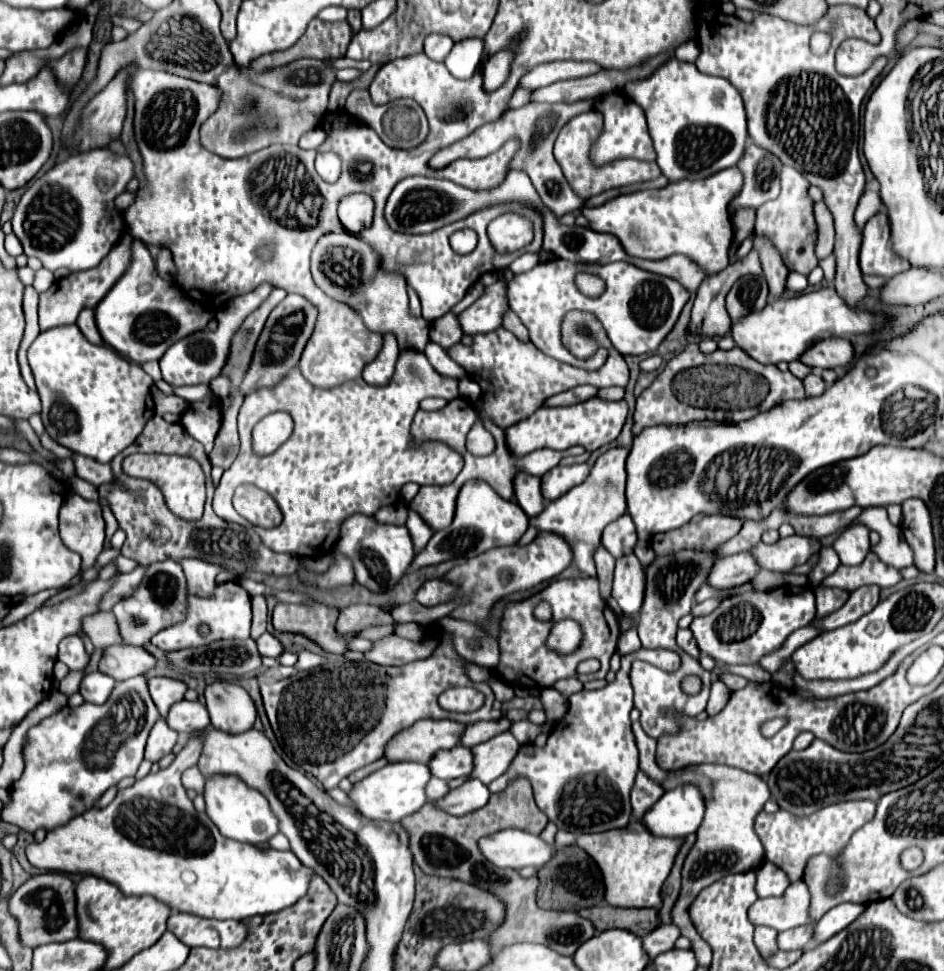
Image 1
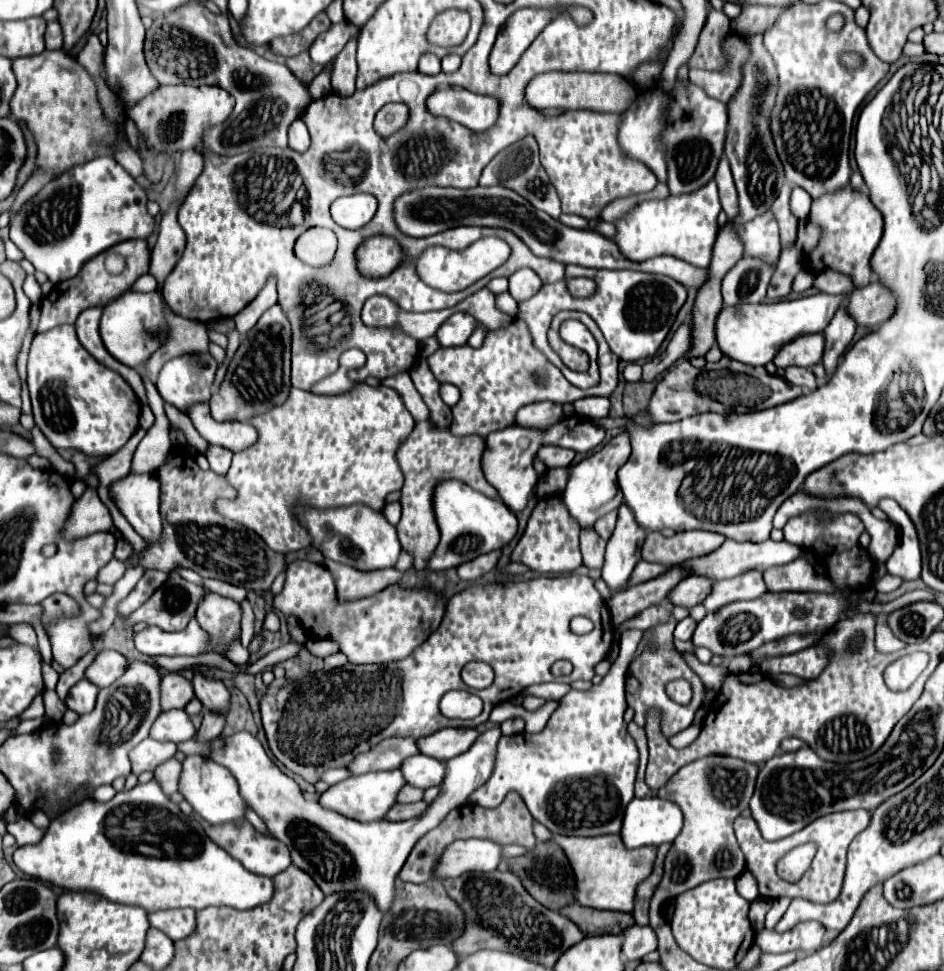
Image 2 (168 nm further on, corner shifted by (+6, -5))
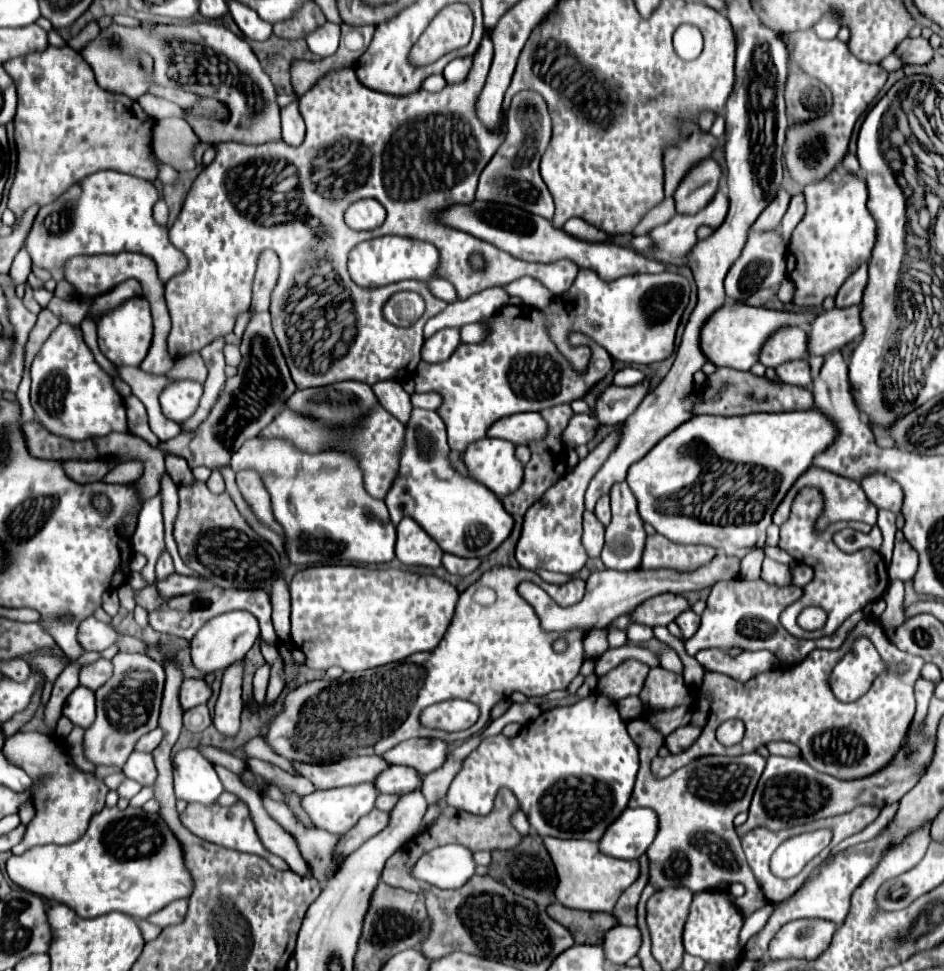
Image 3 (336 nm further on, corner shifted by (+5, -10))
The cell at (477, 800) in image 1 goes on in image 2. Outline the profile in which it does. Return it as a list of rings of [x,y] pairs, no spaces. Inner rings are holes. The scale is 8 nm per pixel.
[[[418,801],[418,803],[410,803],[410,805],[392,805],[390,809],[388,809],[388,813],[384,815],[384,819],[386,821],[406,821],[406,819],[410,819],[410,817],[416,817],[416,815],[420,815],[424,809],[428,807],[428,803],[424,803],[424,801]]]

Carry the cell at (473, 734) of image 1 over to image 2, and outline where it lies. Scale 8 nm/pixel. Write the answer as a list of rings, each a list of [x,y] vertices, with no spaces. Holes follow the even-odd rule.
[[[440,729],[428,737],[420,737],[416,745],[422,755],[448,761],[456,755],[462,755],[476,741],[476,737],[476,729]]]

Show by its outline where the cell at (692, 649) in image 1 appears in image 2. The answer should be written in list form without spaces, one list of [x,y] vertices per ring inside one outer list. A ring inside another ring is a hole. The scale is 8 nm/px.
[[[688,615],[686,619],[682,619],[678,625],[676,625],[676,629],[674,629],[674,637],[676,639],[682,639],[682,641],[690,641],[692,639],[692,633],[694,633],[694,629],[696,629],[696,621]]]

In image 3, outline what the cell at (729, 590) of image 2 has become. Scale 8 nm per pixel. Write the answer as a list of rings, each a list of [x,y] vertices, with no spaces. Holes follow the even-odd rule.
[[[753,548],[743,560],[741,560],[741,580],[757,580],[761,574],[761,562],[763,562],[763,548]]]

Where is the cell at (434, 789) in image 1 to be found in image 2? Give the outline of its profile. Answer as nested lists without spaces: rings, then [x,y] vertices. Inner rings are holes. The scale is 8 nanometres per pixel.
[[[404,785],[398,795],[396,795],[396,803],[414,803],[414,801],[420,801],[422,799],[422,789],[416,789],[416,787],[410,787],[410,785]]]

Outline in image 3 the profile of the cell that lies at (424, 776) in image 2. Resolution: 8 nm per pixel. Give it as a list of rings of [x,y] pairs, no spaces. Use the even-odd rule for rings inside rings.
[[[389,766],[379,774],[375,780],[379,792],[383,794],[409,794],[413,790],[419,790],[423,784],[423,774],[413,770],[411,766]]]

